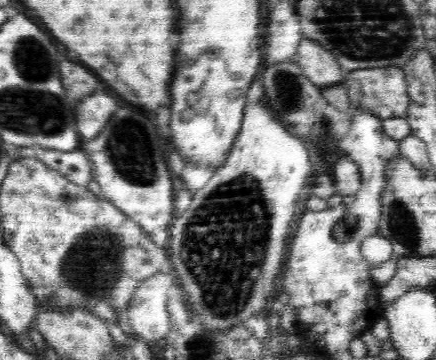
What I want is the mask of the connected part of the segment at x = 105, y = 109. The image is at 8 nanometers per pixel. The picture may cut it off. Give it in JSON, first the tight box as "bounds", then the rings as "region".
{"bounds":[73,92,117,138],"region":[[[103,92],[89,94],[87,98],[79,101],[73,115],[81,138],[96,138],[117,108],[117,98]]]}

